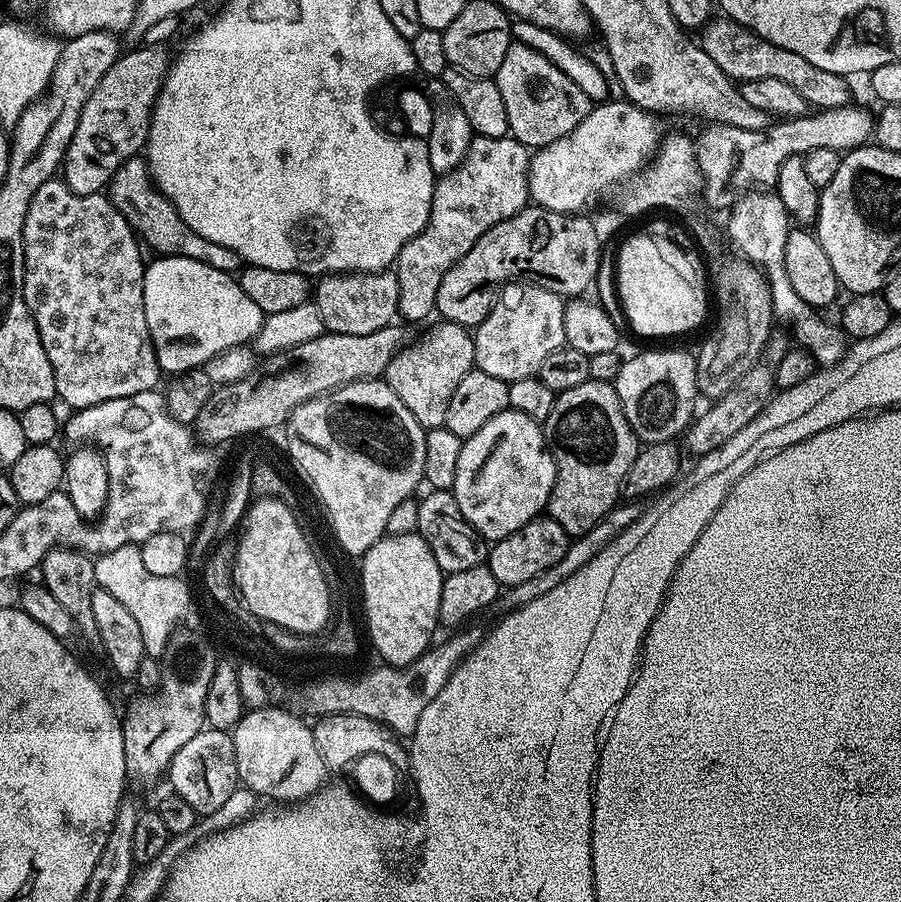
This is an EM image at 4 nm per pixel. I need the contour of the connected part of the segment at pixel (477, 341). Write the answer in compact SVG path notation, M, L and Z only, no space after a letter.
M509 282L499 292L500 297L497 300L495 297L488 316L474 329L475 367L509 382L537 375L542 361L554 350L565 347L565 301L557 292L527 282Z

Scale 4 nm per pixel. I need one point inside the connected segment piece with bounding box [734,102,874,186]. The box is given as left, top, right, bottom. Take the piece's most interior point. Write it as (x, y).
(761, 154)

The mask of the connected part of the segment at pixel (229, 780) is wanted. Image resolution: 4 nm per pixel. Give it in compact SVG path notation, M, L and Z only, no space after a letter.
M205 727L204 731L194 734L194 738L190 738L190 742L186 742L186 746L174 754L166 772L167 778L172 783L171 791L186 798L186 802L190 802L198 814L220 810L238 787L238 766L231 731Z

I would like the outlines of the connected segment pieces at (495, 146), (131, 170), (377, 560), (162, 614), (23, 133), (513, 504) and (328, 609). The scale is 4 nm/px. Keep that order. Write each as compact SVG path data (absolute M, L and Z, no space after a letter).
M473 135L460 165L437 179L428 225L417 234L415 240L408 240L406 246L402 246L402 250L396 255L394 271L398 278L398 306L401 317L405 316L408 320L424 320L428 315L433 315L436 312L438 286L442 286L442 278L446 278L446 270L450 270L453 262L461 260L466 250L470 250L470 246L474 246L474 242L478 242L478 238L482 238L482 234L486 234L490 226L498 226L498 222L529 207L529 159L530 149L525 144L513 140L511 135L502 138Z
M143 155L132 156L114 174L112 183L106 189L106 195L112 205L126 218L126 222L145 245L148 244L160 256L185 256L198 262L206 262L206 266L214 266L214 270L239 273L242 261L234 250L226 250L226 246L218 246L218 242L210 242L210 238L202 238L202 234L194 234L186 222L182 222L180 211L165 198L156 185L152 183L152 175L148 172L148 161Z
M417 531L393 536L385 534L378 542L374 542L374 546L370 546L370 550L364 552L359 573L363 585L362 604L364 602L364 612L368 615L368 636L372 639L377 654L384 659L381 661L394 668L405 668L407 664L413 664L418 657L429 651L433 643L432 635L440 624L445 573L441 572L438 562L434 562L430 546L426 546L426 542Z
M127 544L118 546L118 550L101 552L92 560L92 565L96 587L114 594L114 598L118 598L118 602L122 602L122 606L126 606L126 611L134 617L134 622L138 622L138 630L142 630L144 655L163 657L169 638L192 604L192 592L184 578L151 572L142 559L138 544Z
M91 32L82 36L75 36L67 41L68 44L59 49L59 56L54 66L52 77L49 80L48 88L43 95L37 97L32 103L26 106L21 117L18 118L15 127L10 132L10 143L12 153L10 154L9 170L22 170L26 158L34 152L38 142L46 136L52 122L56 120L56 112L62 104L81 104L86 106L86 100L93 94L112 66L117 57L121 55L122 48L115 35L110 32Z
M521 412L494 414L478 434L460 445L458 470L451 486L458 510L485 541L495 542L522 530L549 507L556 485L553 451L544 439L544 429Z
M262 496L251 501L238 532L240 541L236 544L236 552L234 548L234 579L243 607L250 609L259 620L278 622L278 626L286 626L286 630L320 634L324 627L329 627L334 611L326 578L319 569L309 537L300 529L295 515L297 513L293 508L273 496Z

